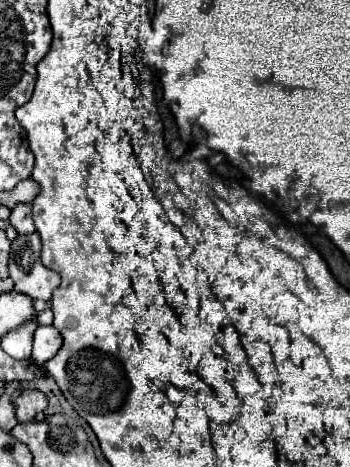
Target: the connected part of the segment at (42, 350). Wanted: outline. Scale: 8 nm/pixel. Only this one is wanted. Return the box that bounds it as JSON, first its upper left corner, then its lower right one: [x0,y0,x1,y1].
[33,326,61,362]

